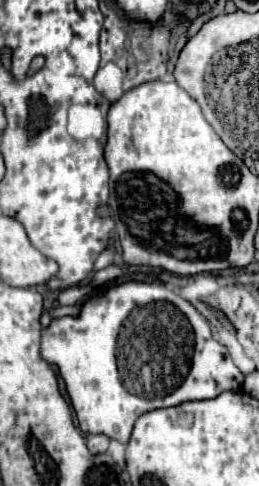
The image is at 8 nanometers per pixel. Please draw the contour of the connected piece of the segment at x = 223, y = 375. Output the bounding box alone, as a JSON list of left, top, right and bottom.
[41,281,243,443]

